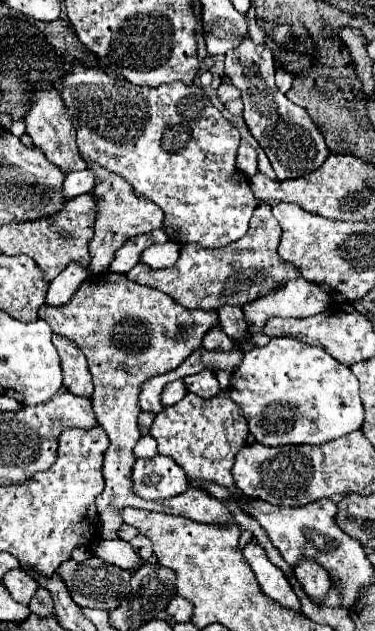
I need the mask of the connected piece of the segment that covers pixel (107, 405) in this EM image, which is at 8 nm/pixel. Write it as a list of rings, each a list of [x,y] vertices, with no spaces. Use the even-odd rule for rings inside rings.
[[[106,271],[102,275],[90,275],[72,299],[64,305],[42,305],[38,317],[46,321],[54,333],[74,341],[86,355],[88,369],[92,373],[94,393],[92,407],[98,423],[104,427],[110,447],[104,455],[104,479],[106,489],[96,499],[98,507],[98,535],[100,539],[116,539],[122,525],[118,515],[124,507],[136,507],[146,511],[162,511],[168,515],[182,515],[186,519],[208,525],[232,525],[234,515],[214,497],[200,487],[188,487],[182,495],[162,501],[144,501],[132,491],[130,469],[136,461],[134,445],[140,439],[138,431],[138,395],[146,379],[176,369],[192,351],[200,349],[202,337],[208,329],[218,325],[216,311],[190,311],[174,303],[166,293],[138,285],[126,275]]]

